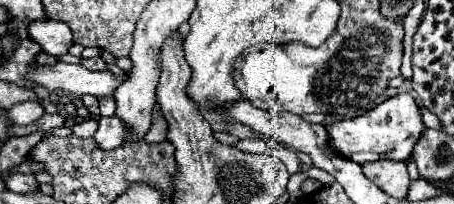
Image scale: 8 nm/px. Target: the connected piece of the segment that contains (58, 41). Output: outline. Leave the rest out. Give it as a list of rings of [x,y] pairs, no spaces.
[[[53,19],[33,21],[29,25],[29,35],[49,55],[63,55],[73,45],[71,29],[63,21],[53,21]]]

